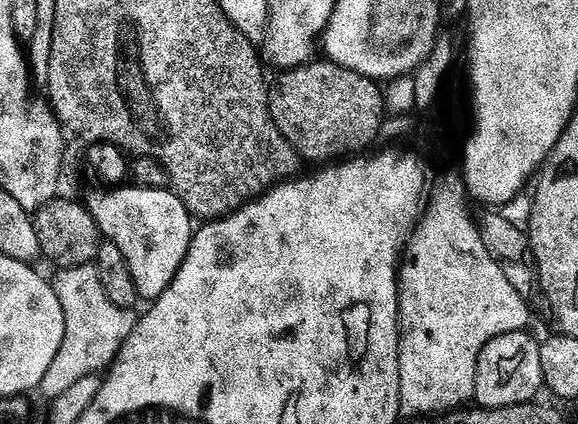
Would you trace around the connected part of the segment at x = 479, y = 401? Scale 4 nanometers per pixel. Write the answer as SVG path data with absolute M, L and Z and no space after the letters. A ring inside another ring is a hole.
M527 331L507 332L499 335L487 344L479 355L475 372L475 394L474 400L479 407L483 408L505 408L510 405L527 404L535 401L538 392L543 391L544 375L541 364L541 343L534 340Z

